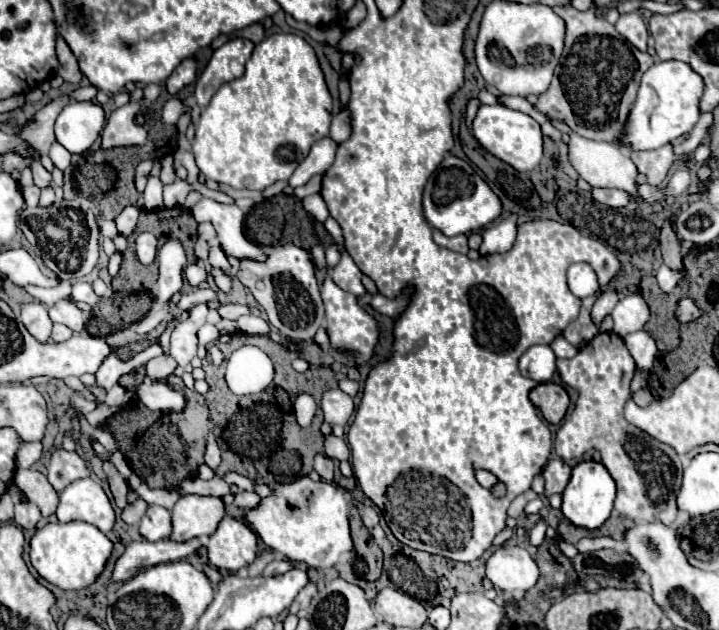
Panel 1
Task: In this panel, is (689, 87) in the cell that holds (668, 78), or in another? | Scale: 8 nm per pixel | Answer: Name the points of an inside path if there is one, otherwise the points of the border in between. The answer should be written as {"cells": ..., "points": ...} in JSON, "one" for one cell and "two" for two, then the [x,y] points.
{"cells":"one","points":[[689,82]]}

